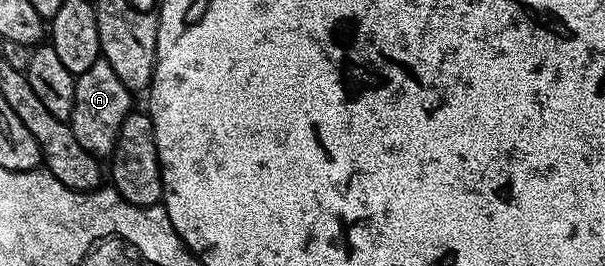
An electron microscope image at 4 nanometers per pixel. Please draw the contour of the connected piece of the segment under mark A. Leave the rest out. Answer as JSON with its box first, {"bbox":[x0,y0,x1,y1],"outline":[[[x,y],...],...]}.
{"bbox":[69,62,132,156],"outline":[[[95,62],[93,68],[78,75],[75,79],[73,112],[69,119],[73,136],[77,136],[77,144],[81,144],[81,148],[85,148],[85,152],[90,154],[110,156],[115,150],[119,129],[125,116],[132,113],[131,98],[132,91],[127,90],[121,80],[117,80],[117,72],[113,72],[107,62]]]}

